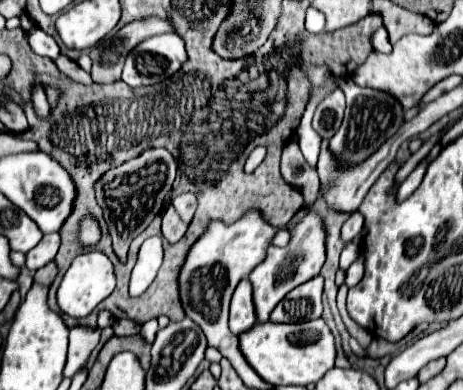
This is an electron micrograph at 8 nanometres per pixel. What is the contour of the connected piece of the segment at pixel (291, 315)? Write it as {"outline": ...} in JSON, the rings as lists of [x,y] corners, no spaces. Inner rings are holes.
{"outline":[[[314,277],[308,283],[290,291],[282,303],[270,315],[274,323],[304,323],[322,315],[322,277]]]}

